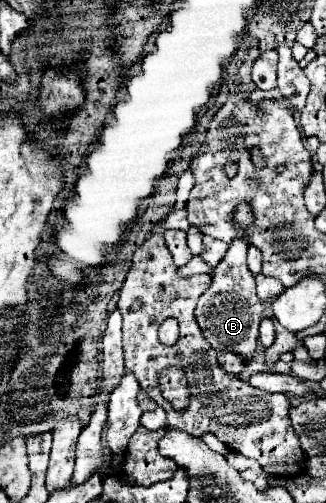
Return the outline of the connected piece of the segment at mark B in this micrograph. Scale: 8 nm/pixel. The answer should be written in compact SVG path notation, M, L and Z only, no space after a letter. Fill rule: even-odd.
M234 240L218 268L212 274L210 288L200 296L196 306L196 322L208 342L214 350L228 350L238 354L242 360L250 360L256 352L258 344L258 326L262 320L262 300L256 296L256 282L252 272L246 266L246 252L248 244L246 240Z

